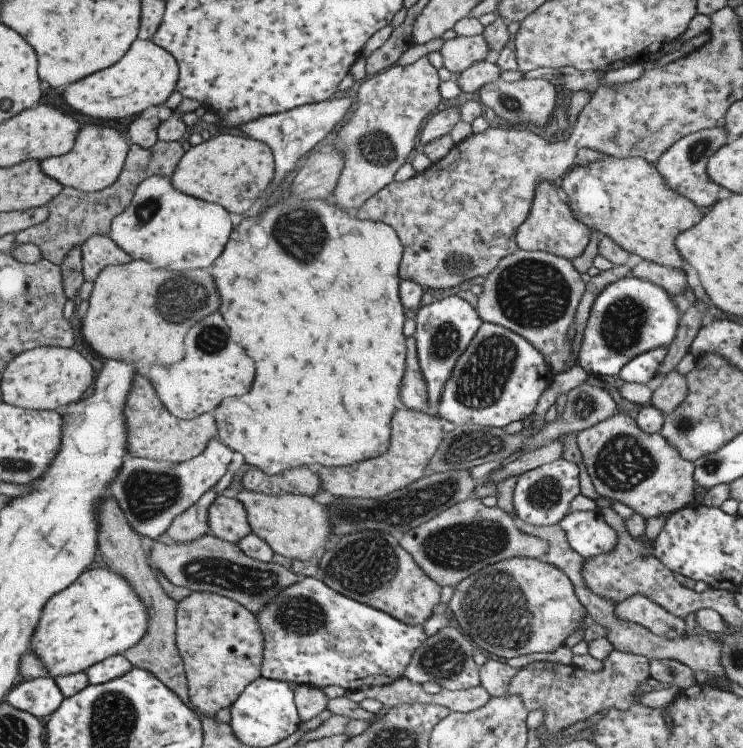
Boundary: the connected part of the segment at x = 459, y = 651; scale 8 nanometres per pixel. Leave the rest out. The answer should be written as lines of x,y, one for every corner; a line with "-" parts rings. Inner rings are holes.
447,625
434,635
428,636
424,640
424,644
417,651
414,651
403,677
407,677
409,681
420,685
434,682
439,684
441,688
450,691
479,686
478,666
472,660
473,654
479,652
479,648
472,645
468,636
455,629

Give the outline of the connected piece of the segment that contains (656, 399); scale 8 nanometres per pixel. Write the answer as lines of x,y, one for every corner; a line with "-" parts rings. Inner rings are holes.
676,370
669,371
661,378
661,384
651,391
648,405
663,416
681,404
688,391
685,377

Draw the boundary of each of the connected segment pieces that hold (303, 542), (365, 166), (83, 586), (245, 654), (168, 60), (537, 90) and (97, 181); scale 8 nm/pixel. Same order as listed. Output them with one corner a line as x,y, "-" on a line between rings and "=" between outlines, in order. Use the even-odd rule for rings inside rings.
243,489
234,496
243,506
246,512
246,519
250,532
258,536
275,554
285,558
306,561
313,556
321,555
330,542
333,540
330,534
329,519
324,511
324,505
318,504
310,496
298,494
268,495
=
424,55
412,64
391,65
385,72
381,71
368,76
360,84
356,92
357,110
337,132
337,149
345,155
345,160
335,188
332,190
335,205
342,209
358,209
368,198
376,195
385,185
393,181
395,172
407,160
413,148
415,136
420,130
419,124
436,110
440,99
438,82
436,68
430,65
429,59
=
89,568
79,574
67,588
53,594
51,600
41,608
39,622
30,638
30,650
44,665
46,676
55,679
87,670
111,655
120,655
137,644
146,629
146,608
133,594
124,578
104,568
=
191,591
176,605
176,647
182,660
190,701
202,715
214,715
220,708
229,708
243,688
260,676
264,649
261,629
256,618
246,608
215,593
=
135,39
115,64
76,80
63,90
63,102
87,118
121,120
137,116
149,106
161,106
175,88
178,77
176,60
151,39
=
521,79
514,82
497,80
480,86
477,89
481,104
485,104
495,112
497,120
508,123
524,123
543,126
552,119
551,113
555,108
555,83
544,79
=
85,124
79,127
73,146
64,155
49,157
40,162
41,172
56,180
63,187
71,187
84,193
94,193
111,186
124,165
129,142
112,128

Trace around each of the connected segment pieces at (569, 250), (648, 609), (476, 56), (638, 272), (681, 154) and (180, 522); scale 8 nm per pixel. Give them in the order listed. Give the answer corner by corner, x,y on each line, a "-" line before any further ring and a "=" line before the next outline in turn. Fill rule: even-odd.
540,180
535,185
527,218
517,227
515,240
521,250
543,251
570,262
585,250
589,235
589,229
574,219
557,183
=
631,595
615,604
613,612
620,621
642,626
663,639
685,635
683,620
641,595
=
481,35
456,37
445,41
439,54
442,56
442,66
451,73
460,73
470,64
483,61
488,48
=
640,261
629,272
631,276
662,288
673,301
688,288
683,269
664,267
653,261
=
719,124
712,129
703,129
676,140
653,164
665,186
670,191
675,191
679,196
689,200
696,207
711,206
717,200
716,194
720,186
709,180
706,175
706,164
709,157
725,144
725,135
726,132
=
211,490
205,491
196,500
196,503
171,520
169,526
164,530
164,534
173,542
184,543
202,537
202,534
209,532
206,523
206,510
217,495
219,494
214,494

